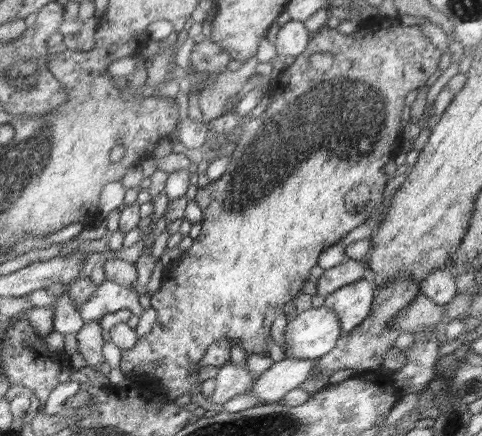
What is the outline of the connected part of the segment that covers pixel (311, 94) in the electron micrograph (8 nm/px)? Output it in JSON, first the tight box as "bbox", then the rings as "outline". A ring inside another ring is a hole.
{"bbox":[119,18,442,399],"outline":[[[397,18],[376,19],[370,25],[359,28],[349,35],[342,34],[336,28],[330,28],[328,25],[322,26],[313,33],[308,47],[304,51],[304,55],[314,53],[332,53],[334,64],[326,72],[320,73],[312,68],[302,71],[302,65],[298,65],[298,61],[296,61],[292,67],[286,67],[285,71],[274,80],[273,88],[267,93],[274,99],[267,106],[265,112],[256,117],[242,117],[238,125],[241,134],[235,141],[236,148],[230,156],[225,173],[217,180],[202,184],[202,188],[198,190],[194,199],[203,212],[200,235],[193,239],[189,250],[182,252],[178,265],[172,265],[168,268],[168,271],[164,273],[164,279],[161,279],[160,288],[151,296],[151,307],[158,312],[156,325],[148,335],[139,337],[131,348],[121,350],[122,358],[119,368],[125,377],[147,381],[168,399],[185,399],[194,393],[195,386],[200,385],[200,379],[198,379],[198,370],[193,372],[193,365],[196,365],[204,357],[208,345],[212,345],[218,339],[230,339],[231,343],[241,345],[241,348],[245,349],[248,355],[268,354],[266,337],[270,334],[272,322],[278,315],[289,311],[287,306],[296,295],[301,293],[304,283],[308,281],[310,269],[314,265],[318,265],[319,255],[327,247],[336,248],[336,244],[349,231],[356,229],[358,225],[362,225],[368,218],[372,217],[382,204],[385,184],[389,179],[382,169],[392,158],[401,160],[403,154],[402,146],[405,142],[400,132],[400,118],[402,109],[406,105],[406,95],[414,89],[423,87],[428,78],[436,73],[440,59],[442,59],[442,52],[422,35],[419,26],[402,25]],[[155,361],[159,361],[159,364],[155,368],[151,368]]]}

